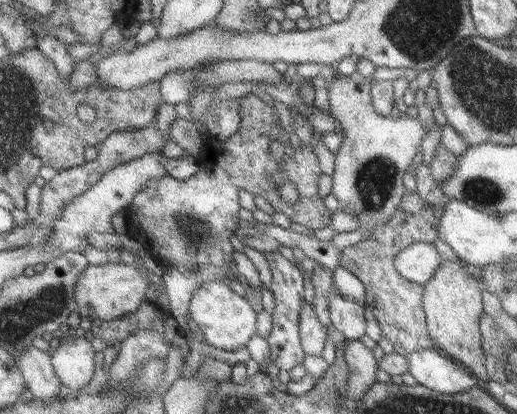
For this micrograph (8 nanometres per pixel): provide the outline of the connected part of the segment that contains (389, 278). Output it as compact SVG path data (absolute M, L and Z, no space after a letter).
M421 163L416 169L416 184L418 190L414 193L406 193L403 196L403 201L399 205L399 209L394 213L389 221L385 224L378 225L374 228L374 231L367 237L366 240L357 242L352 246L349 246L343 250L343 256L341 256L341 265L345 269L349 269L351 273L354 273L365 284L366 287L366 300L367 306L371 307L373 315L379 324L379 328L382 331L382 336L388 338L388 340L394 346L395 352L404 355L409 354L420 349L431 349L437 347L434 338L430 336L428 332L428 322L426 321L426 313L424 310L424 286L416 285L415 283L403 278L399 272L397 272L397 266L395 266L395 257L398 257L399 253L403 249L407 249L410 245L417 242L431 242L435 239L440 239L439 225L441 223L443 213L445 213L445 205L449 201L449 197L444 195L444 192L440 189L438 181L434 178L429 165Z

